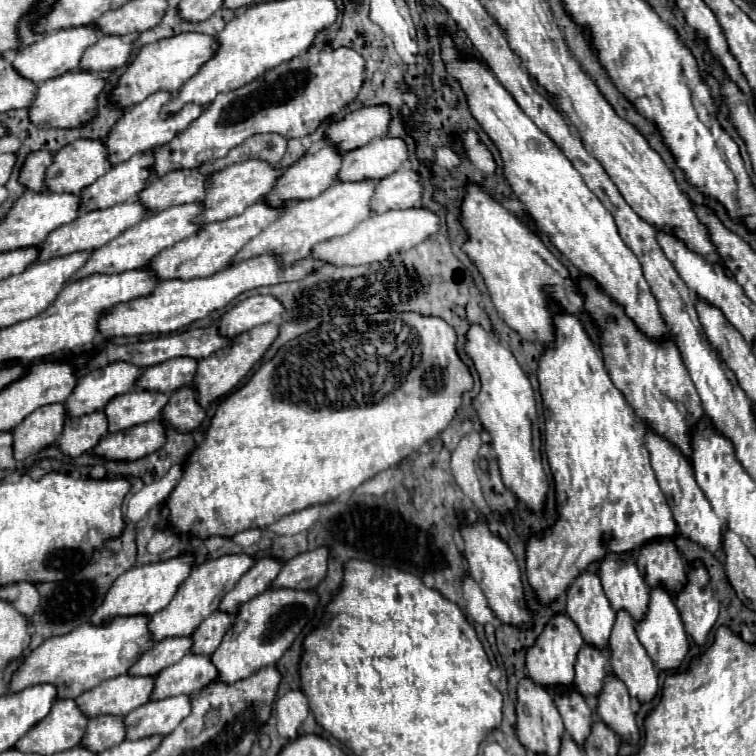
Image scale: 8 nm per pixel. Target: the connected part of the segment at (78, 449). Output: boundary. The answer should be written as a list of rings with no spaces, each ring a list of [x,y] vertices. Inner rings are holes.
[[[92,412],[80,418],[66,418],[64,430],[58,440],[58,448],[66,456],[80,456],[90,452],[102,436],[108,434],[108,422],[104,412]]]

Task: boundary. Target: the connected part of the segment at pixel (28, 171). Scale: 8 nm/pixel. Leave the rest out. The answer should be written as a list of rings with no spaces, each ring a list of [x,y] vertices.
[[[48,150],[30,152],[20,168],[18,182],[32,192],[44,192],[44,176],[50,162],[52,162],[52,154]]]

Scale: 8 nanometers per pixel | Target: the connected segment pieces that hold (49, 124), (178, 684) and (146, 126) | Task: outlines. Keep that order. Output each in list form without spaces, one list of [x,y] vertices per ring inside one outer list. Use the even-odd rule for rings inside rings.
[[[74,70],[66,72],[54,80],[46,80],[38,84],[38,96],[34,96],[34,104],[30,104],[28,114],[30,122],[36,128],[78,128],[86,124],[96,110],[98,94],[102,92],[106,80],[102,76]]]
[[[186,654],[178,664],[164,668],[154,678],[154,696],[150,700],[164,700],[166,696],[192,696],[216,678],[216,668],[208,656]]]
[[[156,92],[152,96],[148,96],[144,102],[134,104],[130,108],[124,110],[124,114],[120,116],[120,120],[110,128],[108,136],[106,136],[106,148],[110,148],[110,160],[114,160],[114,164],[126,162],[130,160],[134,154],[142,154],[148,150],[154,150],[156,146],[168,144],[178,132],[186,130],[188,124],[192,120],[196,120],[202,114],[202,108],[196,104],[186,104],[178,114],[162,120],[160,118],[160,108],[172,98],[170,92]]]

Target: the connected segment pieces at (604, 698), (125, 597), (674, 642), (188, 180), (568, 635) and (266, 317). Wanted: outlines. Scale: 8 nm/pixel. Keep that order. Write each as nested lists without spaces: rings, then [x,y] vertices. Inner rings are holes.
[[[606,674],[602,682],[602,690],[596,696],[598,716],[624,740],[636,744],[640,740],[638,726],[634,720],[634,712],[630,708],[630,696],[626,684],[618,680],[616,674]]]
[[[190,554],[170,558],[166,562],[156,562],[156,564],[144,564],[144,566],[134,566],[122,576],[114,580],[110,586],[104,602],[94,610],[94,616],[90,618],[92,624],[102,624],[102,620],[112,620],[114,616],[138,616],[138,612],[146,612],[152,616],[154,612],[162,610],[168,606],[172,596],[176,594],[178,586],[188,578],[192,572],[192,562],[194,558]]]
[[[654,586],[650,590],[650,604],[648,610],[644,614],[644,618],[640,622],[636,622],[636,634],[638,640],[642,642],[642,646],[646,648],[648,656],[656,662],[656,666],[660,670],[672,670],[678,668],[684,660],[684,656],[688,654],[688,636],[684,632],[684,624],[680,618],[680,612],[674,604],[674,598],[670,592],[666,592],[664,586]]]
[[[198,168],[174,170],[162,178],[154,176],[154,180],[150,180],[150,188],[146,188],[146,192],[140,192],[138,200],[142,200],[146,208],[154,208],[156,212],[178,204],[202,202],[206,196],[206,178],[208,176],[200,174]]]
[[[556,614],[546,628],[542,630],[542,634],[536,638],[534,646],[528,648],[526,654],[526,670],[528,676],[542,686],[548,688],[556,688],[556,686],[570,686],[574,682],[574,662],[576,662],[576,654],[582,648],[584,638],[578,630],[578,626],[574,624],[574,620],[566,614]]]
[[[248,296],[220,318],[218,332],[230,340],[254,326],[276,320],[282,312],[284,306],[274,296]]]

